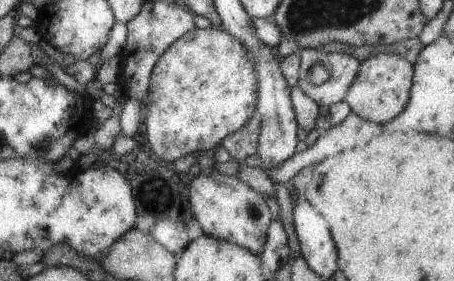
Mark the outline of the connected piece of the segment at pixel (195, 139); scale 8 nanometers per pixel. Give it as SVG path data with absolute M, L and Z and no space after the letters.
M214 26L189 30L176 39L154 65L145 102L143 123L146 133L140 140L141 144L158 158L167 161L175 161L193 152L216 149L223 138L240 130L256 116L258 81L255 58L235 36Z

